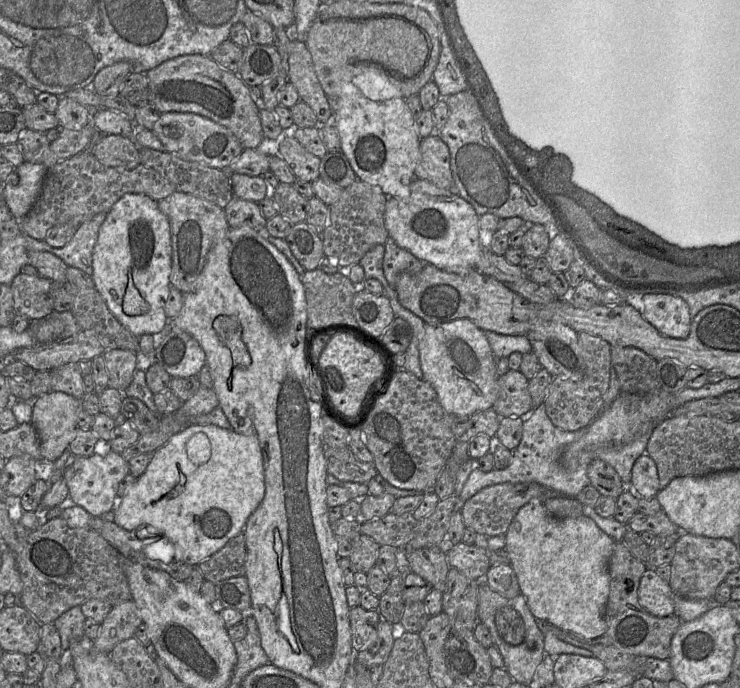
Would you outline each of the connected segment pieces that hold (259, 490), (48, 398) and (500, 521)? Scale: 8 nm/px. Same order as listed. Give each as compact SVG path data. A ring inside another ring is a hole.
M194 424L185 427L180 432L172 436L166 444L153 453L152 459L148 464L146 471L137 478L136 482L131 486L127 493L118 499L114 509L114 522L128 531L136 532L139 528L150 528L152 533L156 532L160 535L160 537L156 538L156 540L164 541L164 538L173 545L172 559L174 561L185 562L187 564L197 566L200 562L209 558L224 547L230 539L243 531L248 518L260 505L264 495L264 464L258 438L255 435L243 435L235 432L233 429L228 430L215 425Z
M64 392L35 397L32 424L39 435L43 459L54 462L69 448L82 410L82 400Z
M502 483L485 487L470 499L462 509L461 514L465 527L484 534L487 537L505 535L517 512L532 499L545 501L551 496L563 496L538 483Z

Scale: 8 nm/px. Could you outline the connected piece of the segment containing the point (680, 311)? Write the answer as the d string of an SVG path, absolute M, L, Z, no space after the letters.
M644 294L642 315L665 336L676 339L685 339L689 336L692 321L690 309L680 297Z

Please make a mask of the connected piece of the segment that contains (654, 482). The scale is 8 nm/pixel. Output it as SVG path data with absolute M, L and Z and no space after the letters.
M643 454L633 464L630 489L643 499L655 498L659 489L659 477L655 462Z

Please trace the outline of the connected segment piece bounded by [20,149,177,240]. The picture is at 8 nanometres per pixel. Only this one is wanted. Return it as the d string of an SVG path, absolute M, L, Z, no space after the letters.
M90 149L79 152L48 168L40 194L27 215L20 220L22 232L44 240L47 232L59 224L80 226L101 212L108 212L125 194L144 194L155 201L177 192L159 172L142 164L132 169L117 169L101 164Z

